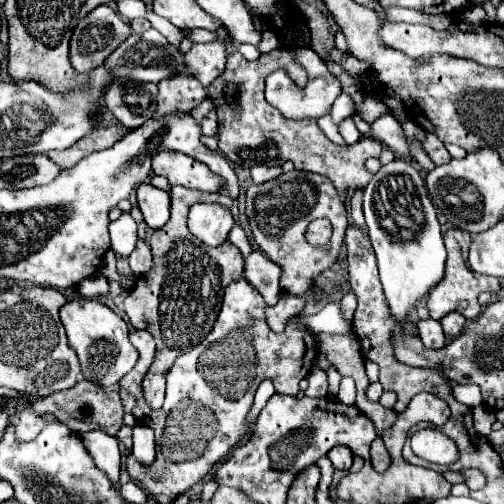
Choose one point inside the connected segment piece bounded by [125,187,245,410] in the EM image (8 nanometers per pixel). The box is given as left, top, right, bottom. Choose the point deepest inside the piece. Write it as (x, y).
(178, 301)

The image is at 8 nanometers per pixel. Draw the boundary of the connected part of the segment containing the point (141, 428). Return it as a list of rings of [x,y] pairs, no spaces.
[[[135,425],[133,427],[133,457],[145,465],[145,467],[151,467],[155,463],[155,435],[149,427],[145,425]]]

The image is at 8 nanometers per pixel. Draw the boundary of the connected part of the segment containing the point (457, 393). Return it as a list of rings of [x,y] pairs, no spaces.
[[[455,385],[453,387],[453,397],[463,403],[463,405],[469,405],[469,407],[477,407],[481,405],[483,401],[483,395],[481,395],[481,387],[479,385]]]

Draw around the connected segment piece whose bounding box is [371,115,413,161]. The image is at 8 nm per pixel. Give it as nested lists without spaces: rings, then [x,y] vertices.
[[[383,115],[383,117],[379,117],[371,125],[371,129],[373,129],[373,137],[381,139],[395,153],[397,159],[409,159],[409,161],[413,161],[409,137],[405,135],[401,123],[395,117]]]

